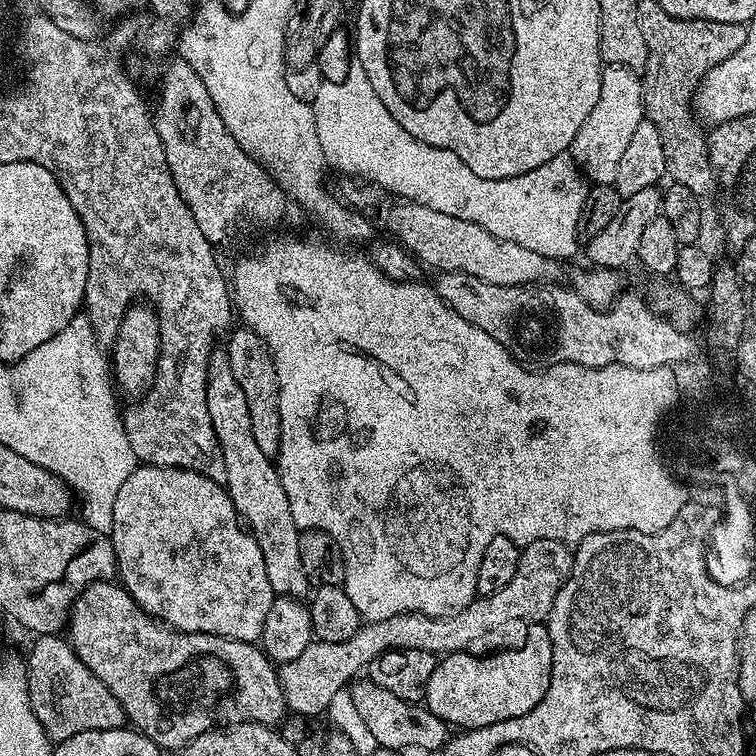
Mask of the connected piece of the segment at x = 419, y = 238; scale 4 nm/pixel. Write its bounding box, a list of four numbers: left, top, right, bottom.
[380,198,561,286]

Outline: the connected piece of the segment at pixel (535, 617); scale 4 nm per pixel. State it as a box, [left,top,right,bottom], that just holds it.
[279,540,573,717]

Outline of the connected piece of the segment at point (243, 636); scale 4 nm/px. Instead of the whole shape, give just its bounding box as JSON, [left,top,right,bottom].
[110,464,274,644]

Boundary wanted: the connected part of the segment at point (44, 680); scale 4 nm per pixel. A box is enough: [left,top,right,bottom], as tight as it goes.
[24,635,126,742]

